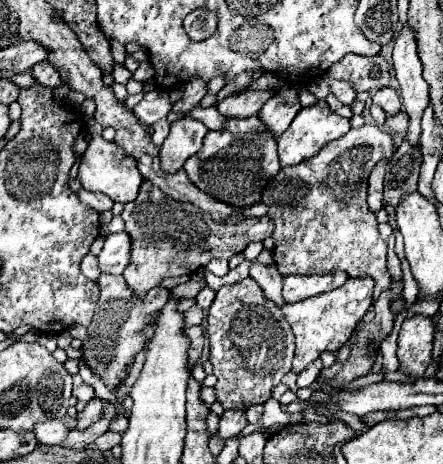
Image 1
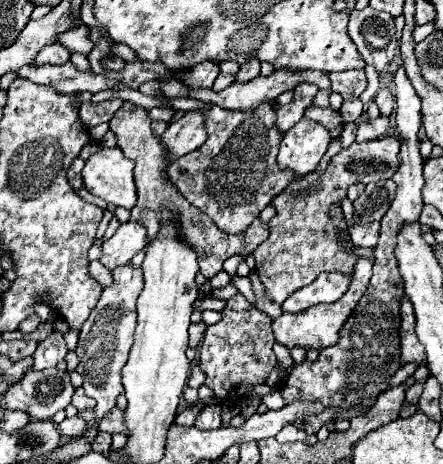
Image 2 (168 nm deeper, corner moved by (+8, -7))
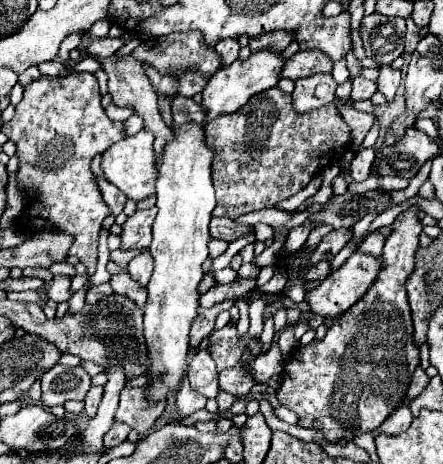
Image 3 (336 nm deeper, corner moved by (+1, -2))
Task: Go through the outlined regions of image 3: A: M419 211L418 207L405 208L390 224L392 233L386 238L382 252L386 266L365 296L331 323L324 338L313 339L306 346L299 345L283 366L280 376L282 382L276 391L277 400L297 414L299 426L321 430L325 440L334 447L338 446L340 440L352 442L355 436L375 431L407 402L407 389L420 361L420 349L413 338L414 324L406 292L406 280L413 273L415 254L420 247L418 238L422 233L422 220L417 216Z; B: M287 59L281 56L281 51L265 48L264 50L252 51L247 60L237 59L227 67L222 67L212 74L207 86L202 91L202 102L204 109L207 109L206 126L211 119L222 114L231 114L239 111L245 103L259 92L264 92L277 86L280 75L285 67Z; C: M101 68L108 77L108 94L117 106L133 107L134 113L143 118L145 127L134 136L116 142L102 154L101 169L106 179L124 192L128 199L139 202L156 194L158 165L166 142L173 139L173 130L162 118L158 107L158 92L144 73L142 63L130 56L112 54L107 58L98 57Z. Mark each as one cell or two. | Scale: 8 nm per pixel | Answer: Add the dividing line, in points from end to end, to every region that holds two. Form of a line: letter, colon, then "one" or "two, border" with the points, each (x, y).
A: one
B: one
C: two, border (143, 129), (147, 129), (153, 135), (153, 149), (158, 161)

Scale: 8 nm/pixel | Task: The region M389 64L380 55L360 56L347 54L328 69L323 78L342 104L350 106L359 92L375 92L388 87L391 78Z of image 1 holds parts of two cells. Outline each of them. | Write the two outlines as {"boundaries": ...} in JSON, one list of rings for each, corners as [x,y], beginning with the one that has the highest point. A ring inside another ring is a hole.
{"boundaries":[[[[347,54],[328,69],[328,76],[336,80],[349,82],[356,93],[375,92],[380,88],[388,87],[391,78],[389,64],[380,55],[360,56]]],[[[324,75],[326,79],[326,83],[330,86],[331,94],[333,94],[342,104],[346,104],[346,106],[350,106],[353,100],[356,99],[356,92],[354,88],[349,84],[349,82],[336,80],[331,76]]]]}

